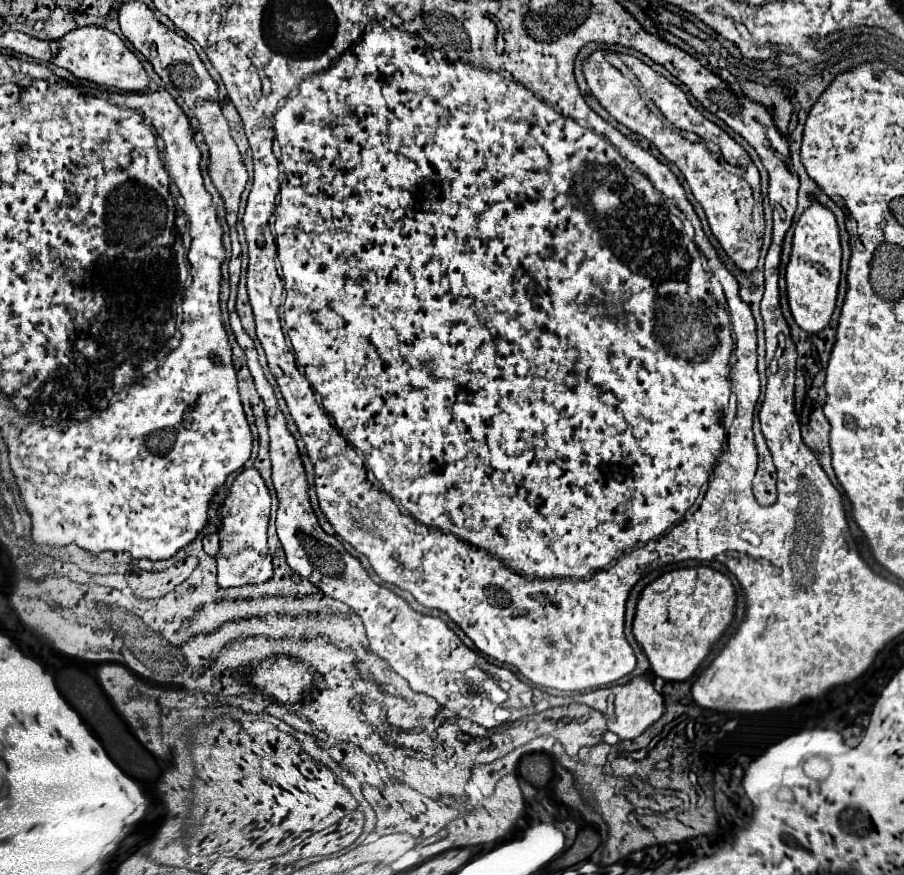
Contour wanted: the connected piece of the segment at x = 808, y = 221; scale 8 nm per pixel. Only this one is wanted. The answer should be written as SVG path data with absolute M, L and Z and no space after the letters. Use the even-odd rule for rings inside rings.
M813 203L797 221L795 237L793 237L793 251L787 265L787 291L789 291L789 307L793 313L795 323L807 333L819 333L829 325L837 287L841 279L842 247L839 243L839 227L835 215L819 205Z

